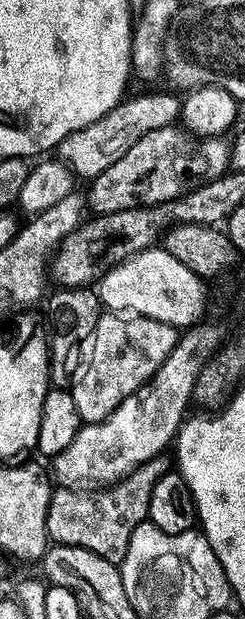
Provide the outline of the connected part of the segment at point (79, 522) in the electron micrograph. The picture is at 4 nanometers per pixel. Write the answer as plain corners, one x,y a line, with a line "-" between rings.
159,458
139,467
129,477
118,481
114,489
104,488
98,494
87,489
61,487
52,496
47,518
49,541
53,545
88,549
119,565
126,558
127,545
136,528
149,521
151,496
157,482
169,473
167,461

